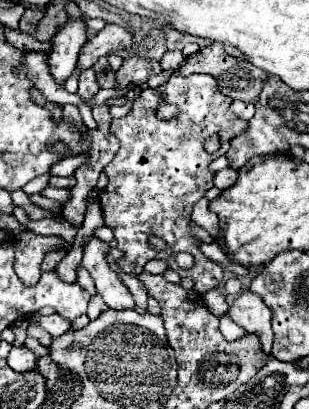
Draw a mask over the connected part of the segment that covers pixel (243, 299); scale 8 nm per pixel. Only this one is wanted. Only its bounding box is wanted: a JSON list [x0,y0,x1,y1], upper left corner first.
[230,290,274,352]

